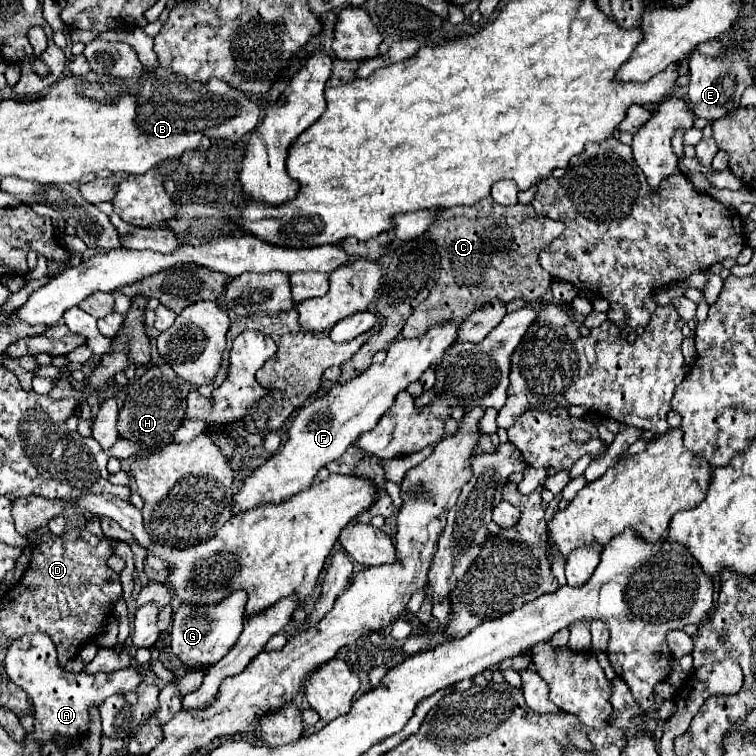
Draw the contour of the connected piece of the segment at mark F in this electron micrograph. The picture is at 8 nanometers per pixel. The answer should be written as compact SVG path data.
M446 320L438 326L432 326L426 334L406 340L396 340L386 354L384 364L372 364L358 378L348 384L334 384L330 390L308 400L302 408L294 412L292 426L288 430L288 442L278 450L264 466L260 466L234 496L234 514L264 506L280 504L282 500L298 494L300 490L310 488L312 478L328 462L340 458L348 446L352 446L360 434L372 430L382 414L394 404L398 392L406 390L408 384L416 382L424 370L436 364L444 350L454 344L456 334L462 326L462 320Z

